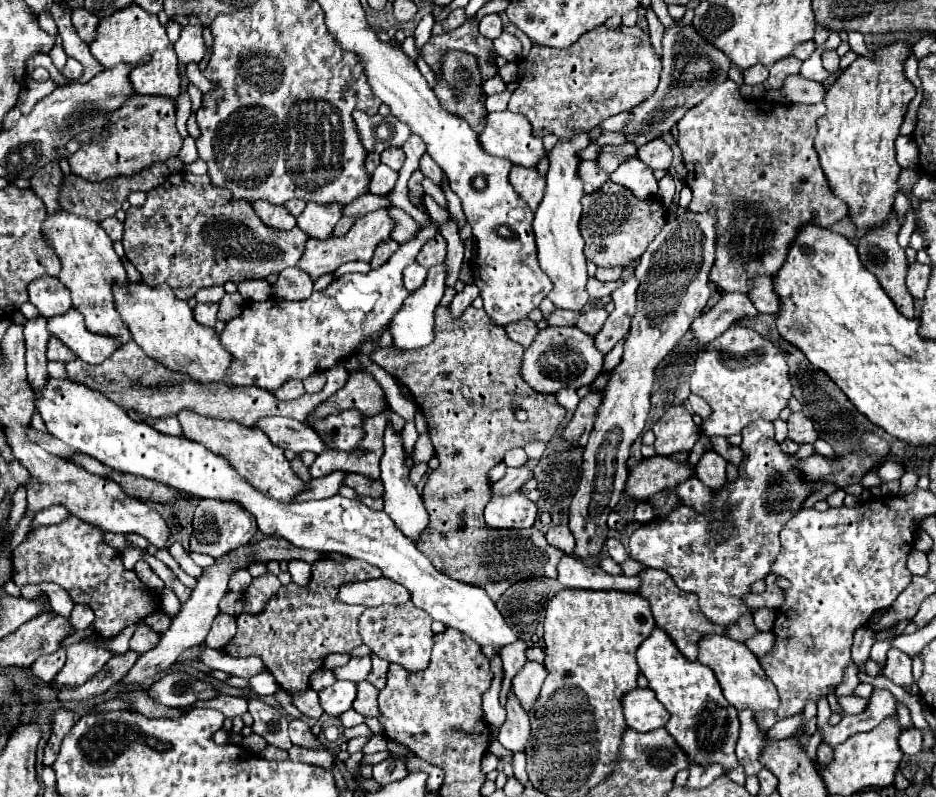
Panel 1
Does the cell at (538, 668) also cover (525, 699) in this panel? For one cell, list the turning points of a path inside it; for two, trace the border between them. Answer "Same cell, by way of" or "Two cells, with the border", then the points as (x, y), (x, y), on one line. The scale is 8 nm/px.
Same cell, by way of (534, 684)

